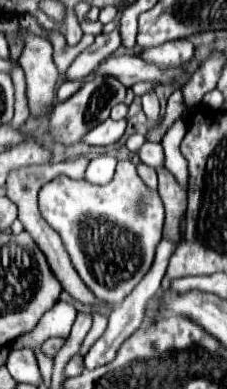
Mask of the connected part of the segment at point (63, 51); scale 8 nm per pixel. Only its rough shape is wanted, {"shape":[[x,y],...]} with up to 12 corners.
{"shape":[[49,29],[47,39],[53,45],[53,59],[59,73],[83,49],[93,43],[93,35],[85,35],[79,45],[67,47],[59,29]]}

